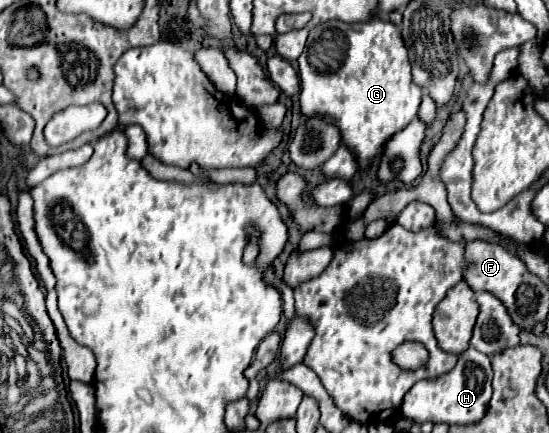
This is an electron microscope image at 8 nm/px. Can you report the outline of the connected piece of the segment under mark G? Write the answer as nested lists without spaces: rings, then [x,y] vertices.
[[[370,18],[366,22],[346,24],[340,20],[330,20],[314,30],[310,30],[306,48],[298,58],[298,74],[302,82],[300,108],[306,118],[328,118],[338,120],[338,130],[342,144],[354,154],[358,168],[368,168],[378,156],[384,154],[384,144],[402,128],[406,128],[418,112],[422,90],[412,82],[408,52],[404,48],[400,28],[384,22],[380,18]]]

